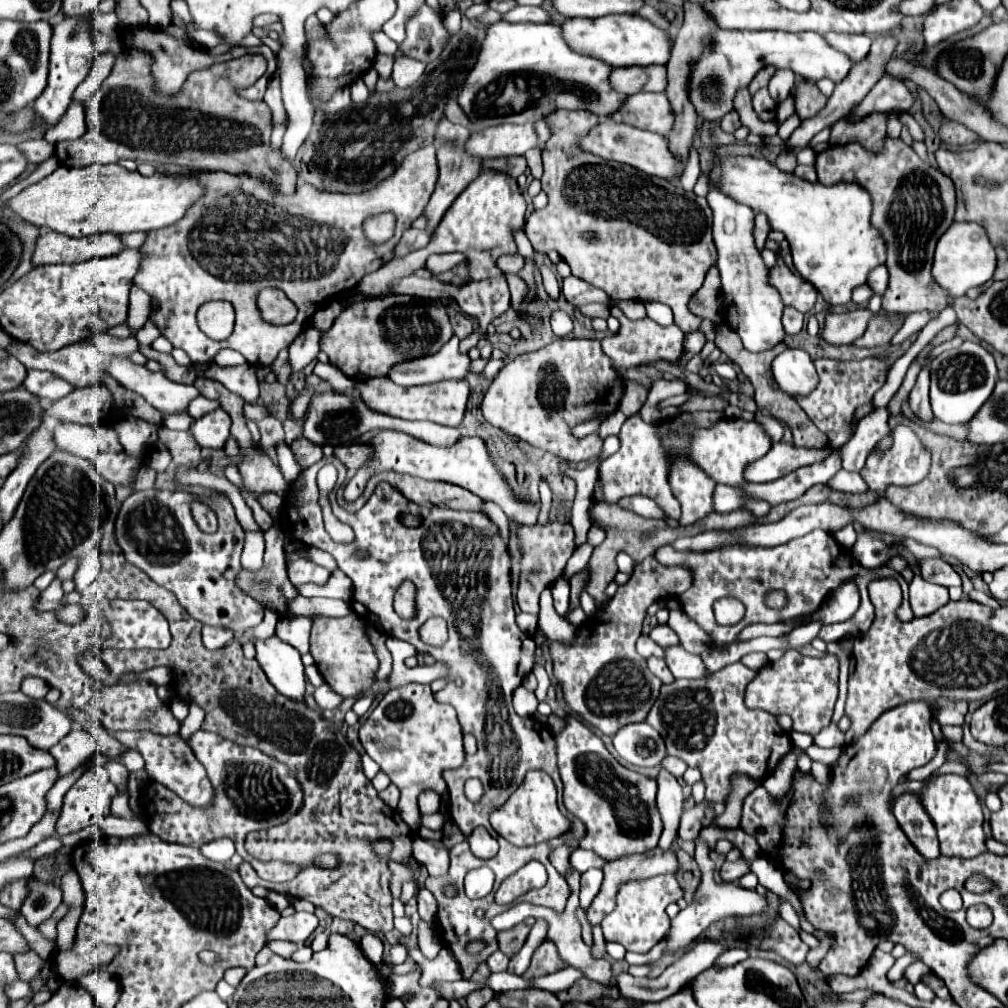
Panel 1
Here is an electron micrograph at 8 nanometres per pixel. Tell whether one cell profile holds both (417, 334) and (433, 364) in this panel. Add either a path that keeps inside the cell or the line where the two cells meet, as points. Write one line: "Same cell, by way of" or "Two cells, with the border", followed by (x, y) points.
Two cells, with the border (387, 376), (389, 370), (395, 364), (398, 364), (400, 361), (412, 360), (418, 357), (425, 357), (437, 353), (453, 337), (453, 335)

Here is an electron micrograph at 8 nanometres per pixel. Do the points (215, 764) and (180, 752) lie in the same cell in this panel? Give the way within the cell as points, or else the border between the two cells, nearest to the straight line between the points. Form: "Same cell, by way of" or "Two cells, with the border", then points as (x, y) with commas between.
Two cells, with the border (208, 803), (211, 803), (214, 798), (214, 788), (208, 779), (206, 768), (203, 768), (202, 763), (198, 761), (187, 740)

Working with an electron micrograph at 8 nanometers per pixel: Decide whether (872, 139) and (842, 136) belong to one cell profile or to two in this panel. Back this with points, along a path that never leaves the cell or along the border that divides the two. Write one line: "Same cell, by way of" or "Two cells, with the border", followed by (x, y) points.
Same cell, by way of (857, 132)

